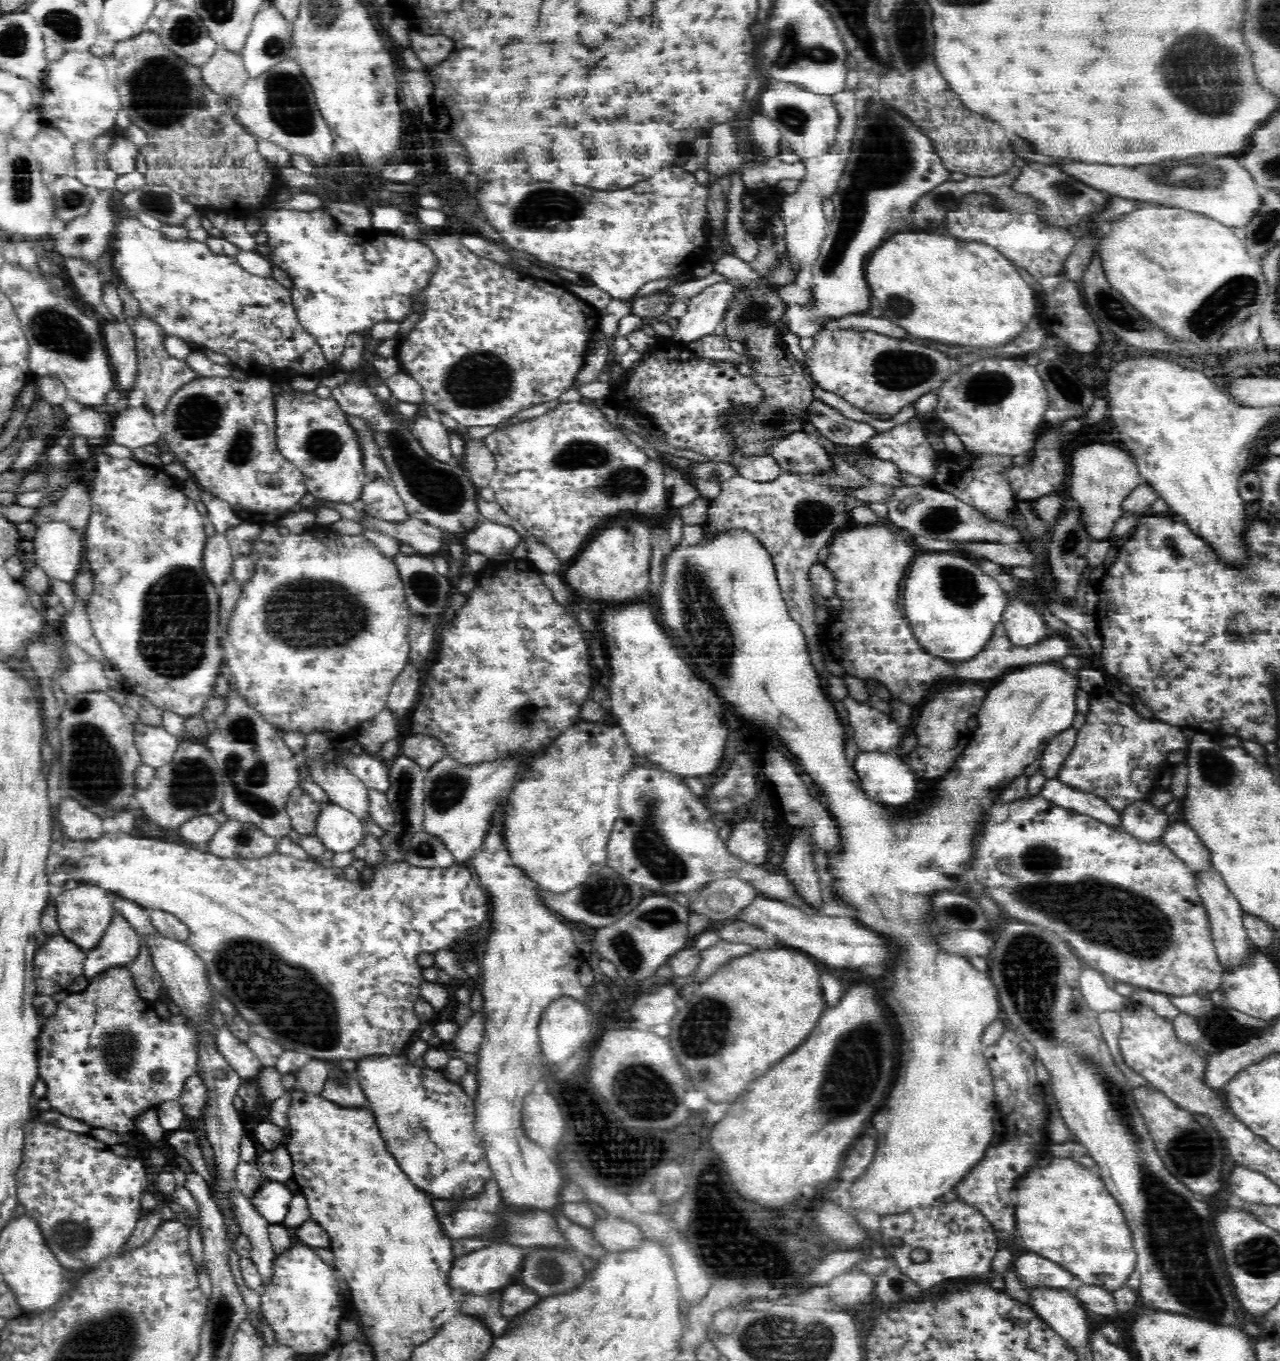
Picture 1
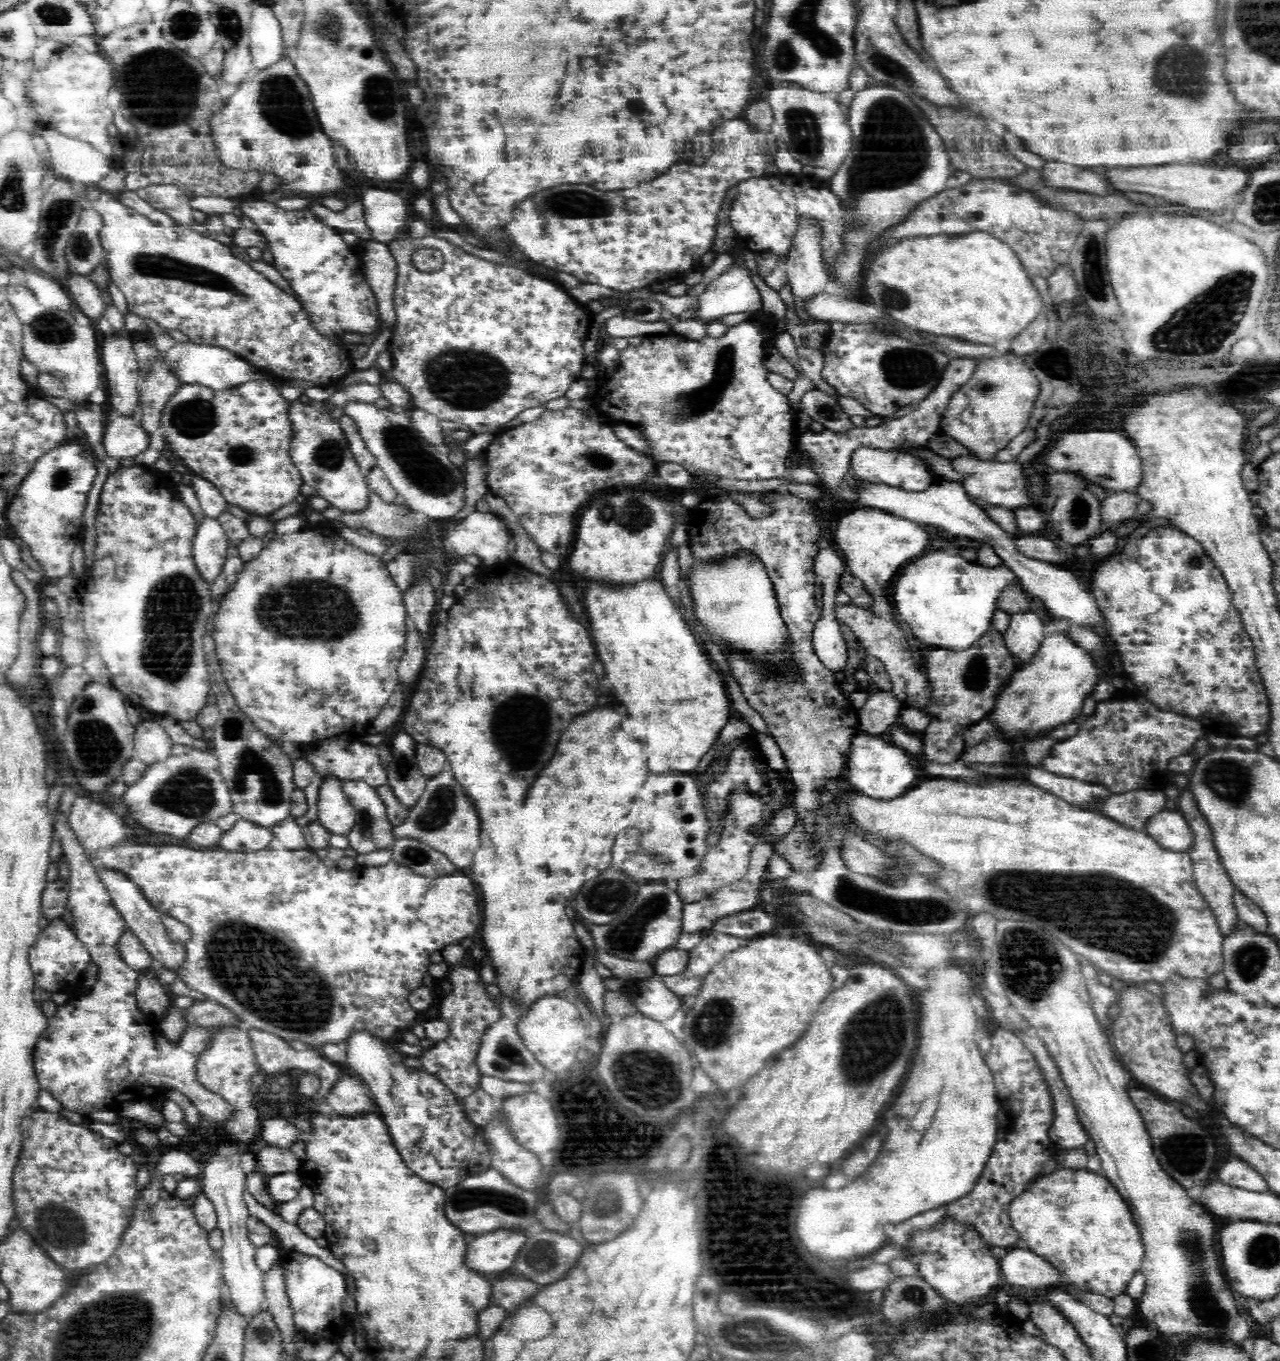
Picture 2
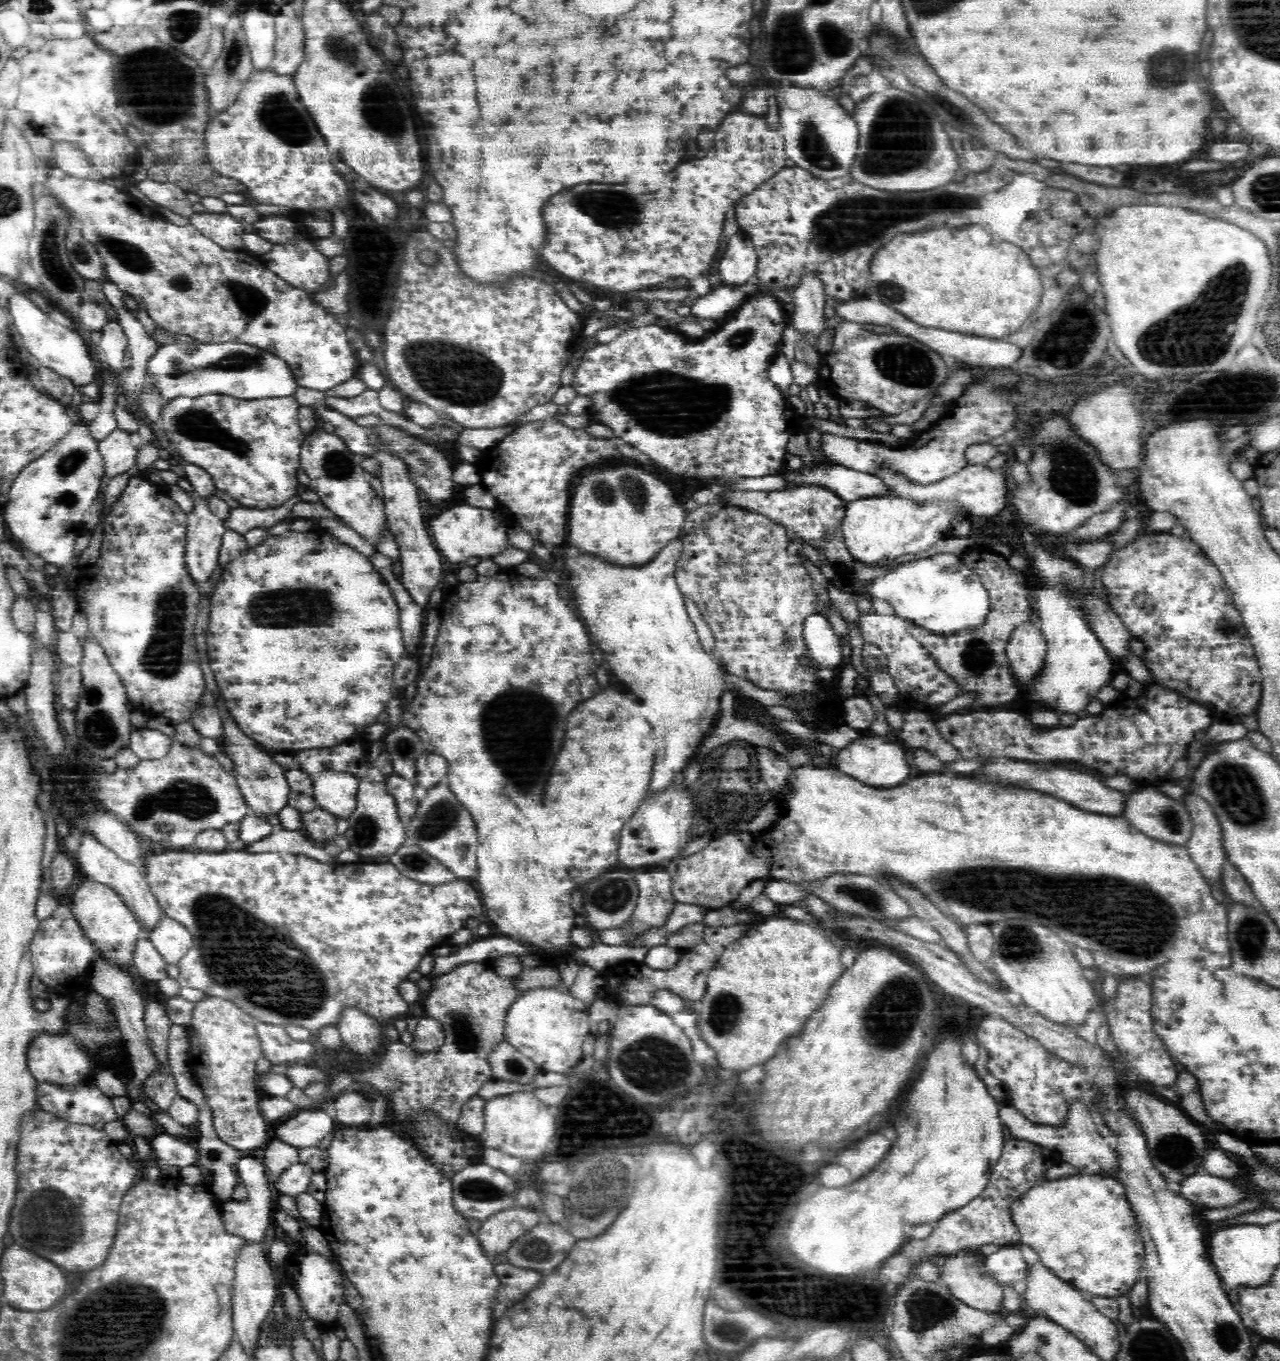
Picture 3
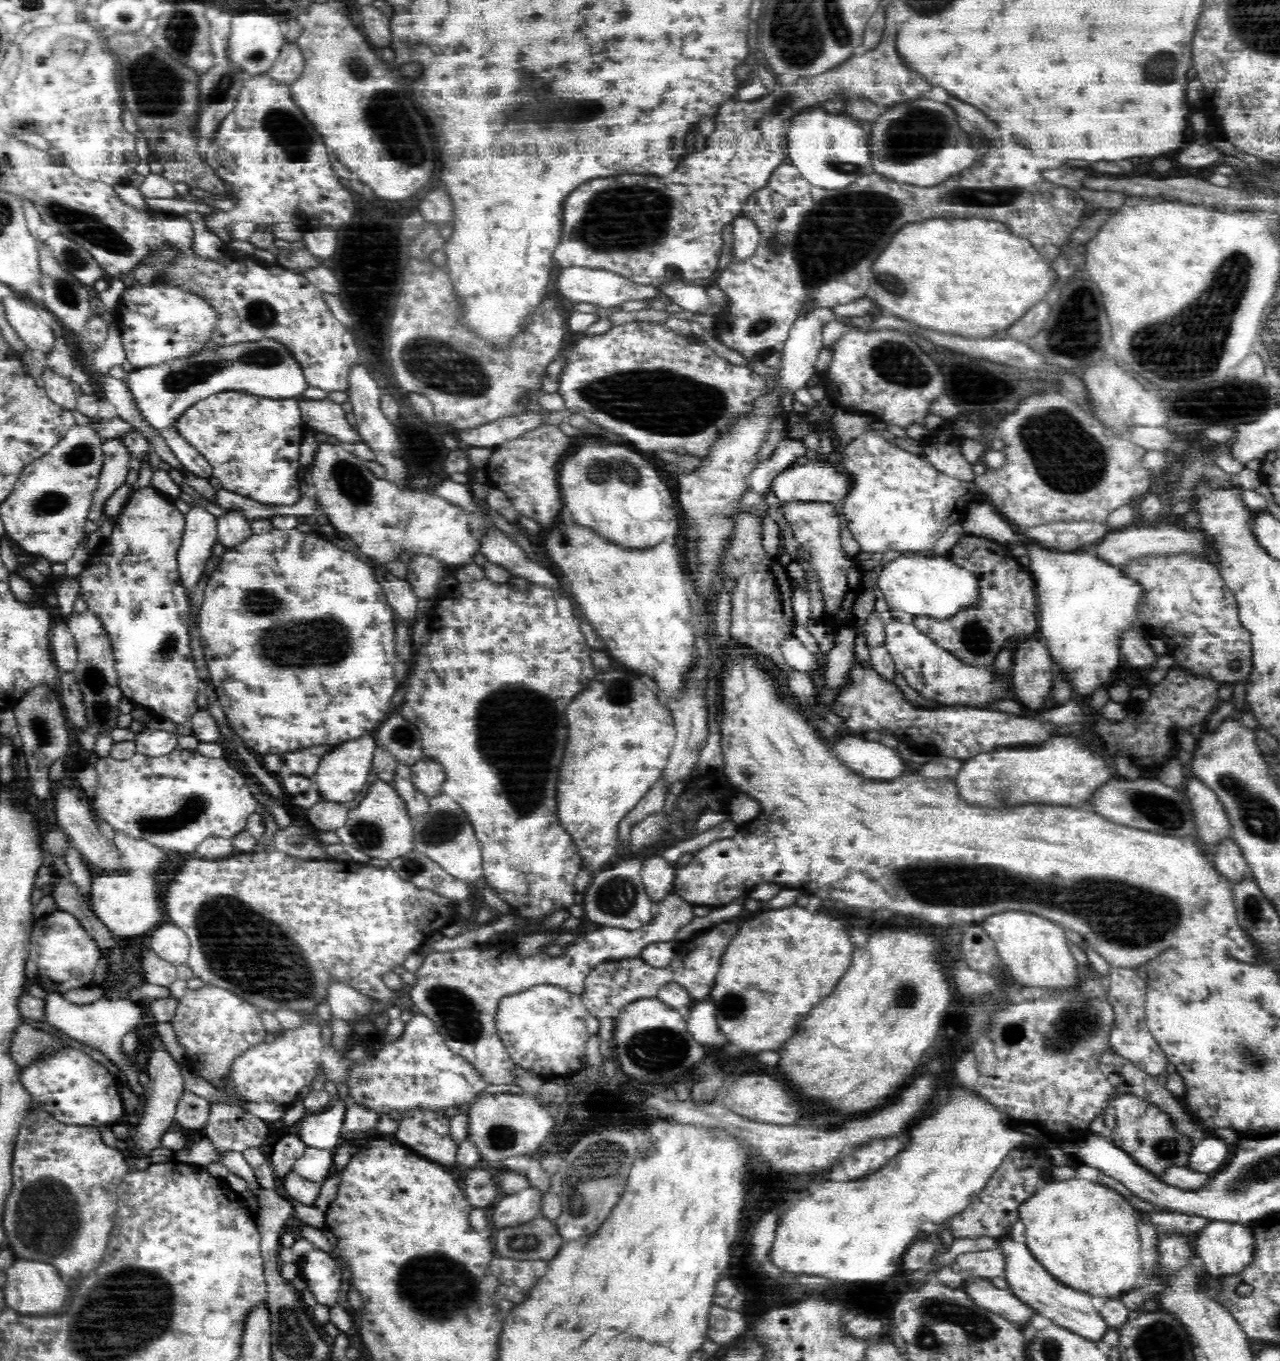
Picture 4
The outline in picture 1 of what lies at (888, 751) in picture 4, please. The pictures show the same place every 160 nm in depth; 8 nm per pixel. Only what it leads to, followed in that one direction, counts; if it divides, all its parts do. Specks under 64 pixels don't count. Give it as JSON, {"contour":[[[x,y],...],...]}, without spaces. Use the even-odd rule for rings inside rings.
{"contour":[[[897,752],[892,754],[859,753],[854,761],[854,768],[862,782],[862,789],[868,797],[882,804],[910,804],[916,796],[916,776],[902,763]]]}

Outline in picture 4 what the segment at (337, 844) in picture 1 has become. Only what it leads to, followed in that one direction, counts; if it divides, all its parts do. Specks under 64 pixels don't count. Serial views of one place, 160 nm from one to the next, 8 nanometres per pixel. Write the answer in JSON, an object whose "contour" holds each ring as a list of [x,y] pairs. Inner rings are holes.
{"contour":[[[368,734],[356,740],[345,742],[343,745],[339,745],[333,753],[324,756],[318,770],[312,777],[321,800],[340,806],[349,805],[367,782],[376,747],[375,738]]]}

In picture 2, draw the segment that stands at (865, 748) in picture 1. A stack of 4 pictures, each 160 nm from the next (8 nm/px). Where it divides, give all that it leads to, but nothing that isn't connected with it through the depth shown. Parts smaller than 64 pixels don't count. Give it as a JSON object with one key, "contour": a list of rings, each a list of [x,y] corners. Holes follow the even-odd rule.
{"contour":[[[872,690],[865,704],[856,712],[859,732],[872,738],[884,738],[896,726],[900,710],[893,695]]]}

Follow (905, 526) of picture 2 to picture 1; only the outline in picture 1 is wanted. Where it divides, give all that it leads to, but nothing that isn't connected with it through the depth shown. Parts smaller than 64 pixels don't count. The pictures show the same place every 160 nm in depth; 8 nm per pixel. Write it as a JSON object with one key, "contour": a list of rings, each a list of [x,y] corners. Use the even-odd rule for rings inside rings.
{"contour":[[[884,525],[867,526],[865,528],[858,526],[854,529],[842,531],[827,545],[828,558],[824,567],[834,577],[834,595],[836,594],[841,600],[840,616],[838,616],[837,624],[833,626],[829,634],[819,637],[818,642],[824,653],[840,664],[848,676],[858,678],[864,684],[870,682],[870,680],[876,680],[888,690],[891,698],[896,698],[896,700],[900,700],[908,706],[916,706],[916,704],[928,700],[932,696],[934,688],[952,686],[952,684],[944,684],[944,682],[990,680],[990,678],[1000,676],[1002,672],[1006,672],[1006,674],[1010,672],[1011,670],[1008,670],[1010,666],[1018,666],[1018,664],[1020,666],[1022,664],[1026,664],[1026,666],[1033,665],[1034,663],[1055,660],[1077,652],[1075,646],[1065,635],[1045,638],[1034,645],[1014,644],[1001,623],[998,623],[986,648],[977,657],[960,663],[958,666],[948,663],[944,659],[926,654],[926,651],[918,645],[918,641],[914,639],[903,608],[902,590],[904,580],[913,563],[912,560],[916,556],[910,546],[912,546],[912,543],[904,541]]]}

